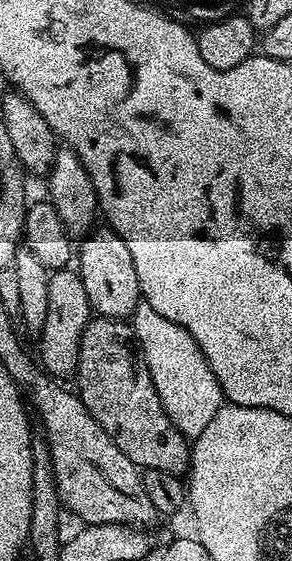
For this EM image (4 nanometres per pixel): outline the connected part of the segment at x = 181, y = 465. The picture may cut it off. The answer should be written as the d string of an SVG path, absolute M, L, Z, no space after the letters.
M94 316L79 343L76 388L87 411L107 431L107 435L142 470L158 469L178 475L188 474L190 442L174 427L161 406L144 360L138 356L133 327L128 320Z

